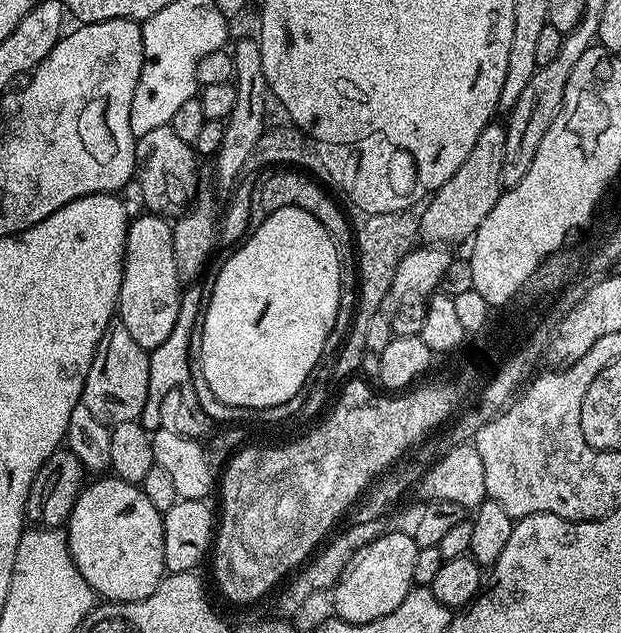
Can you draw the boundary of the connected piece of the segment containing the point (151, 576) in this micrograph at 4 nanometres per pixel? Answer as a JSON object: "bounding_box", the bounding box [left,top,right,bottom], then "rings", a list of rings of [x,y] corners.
{"bounding_box":[64,476,167,602],"rings":[[[98,476],[94,483],[83,485],[78,493],[70,517],[66,519],[64,533],[70,549],[72,560],[88,580],[99,599],[107,602],[143,602],[162,583],[167,573],[164,560],[164,524],[163,511],[157,510],[144,496],[141,485],[125,482],[122,478],[113,476]]]}

